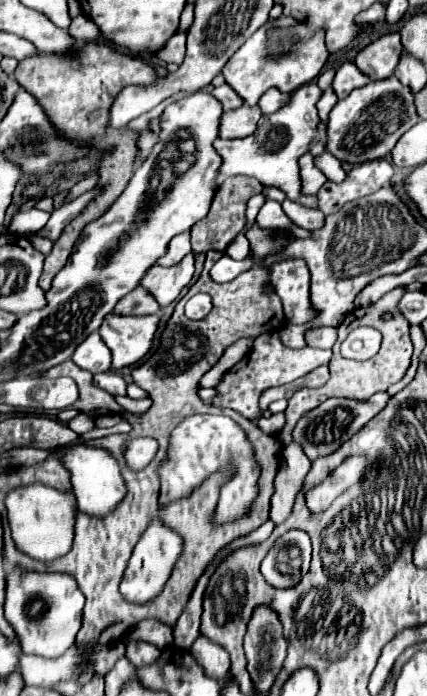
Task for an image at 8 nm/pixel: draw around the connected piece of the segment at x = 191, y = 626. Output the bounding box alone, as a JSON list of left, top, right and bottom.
[172,566,212,652]

